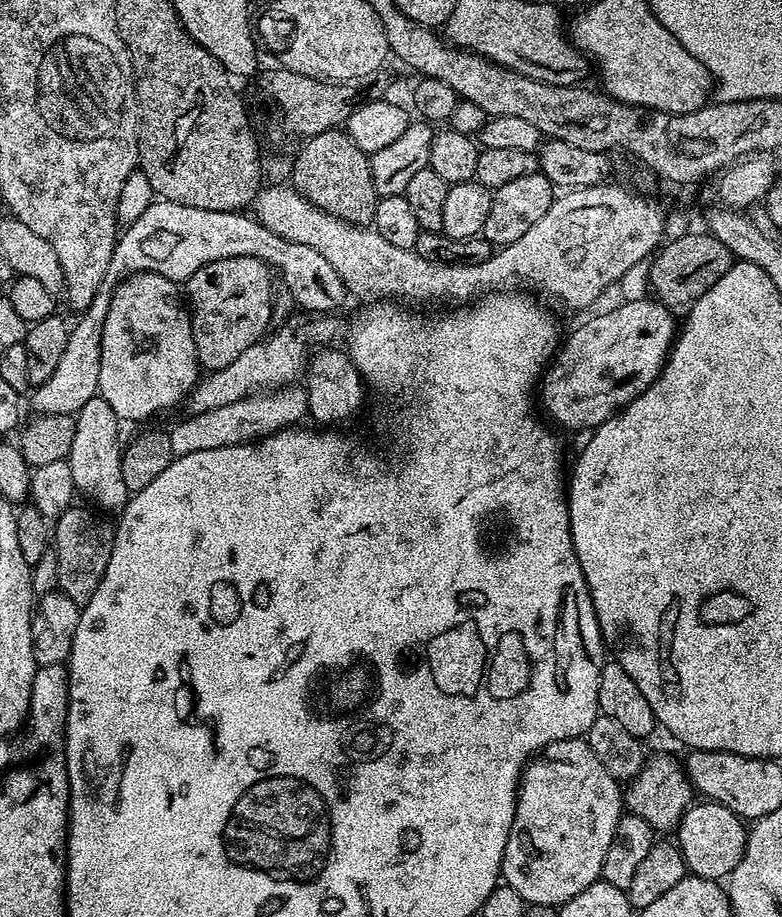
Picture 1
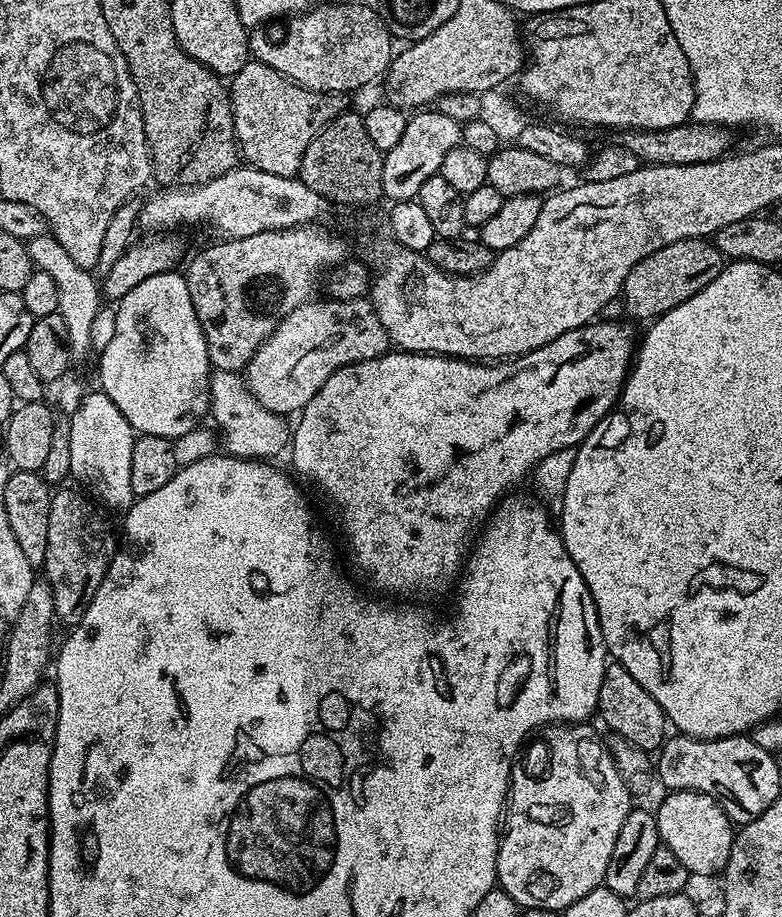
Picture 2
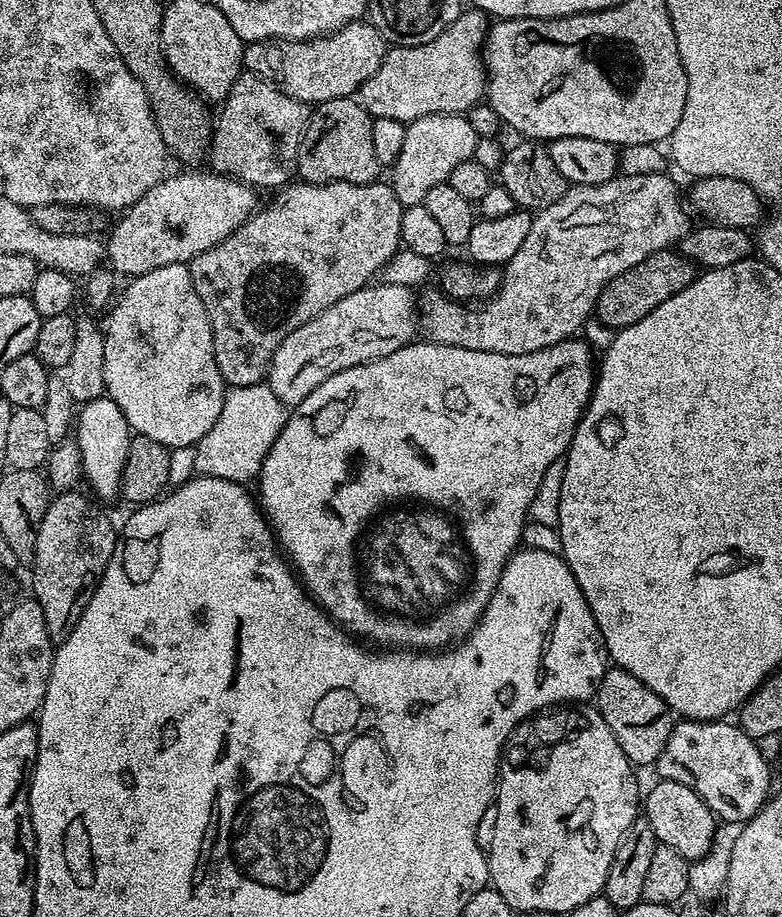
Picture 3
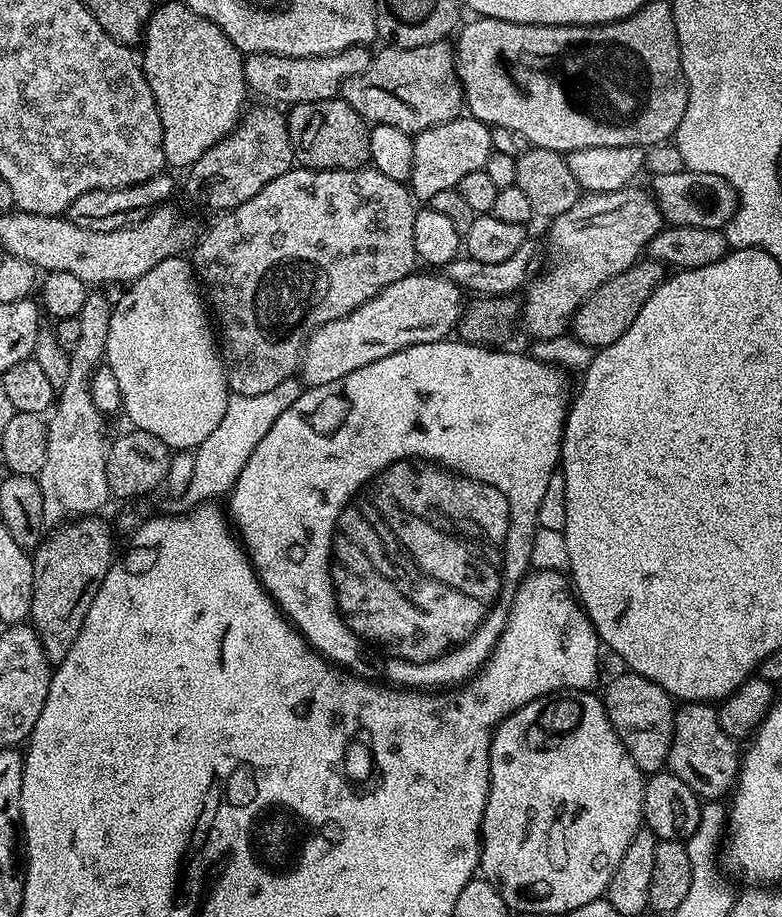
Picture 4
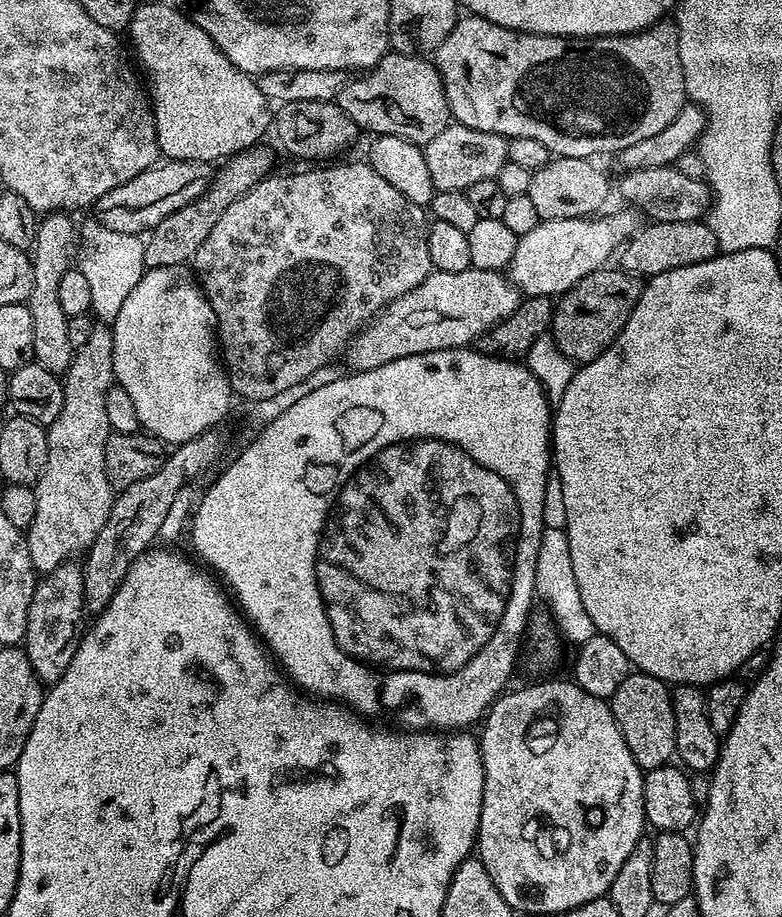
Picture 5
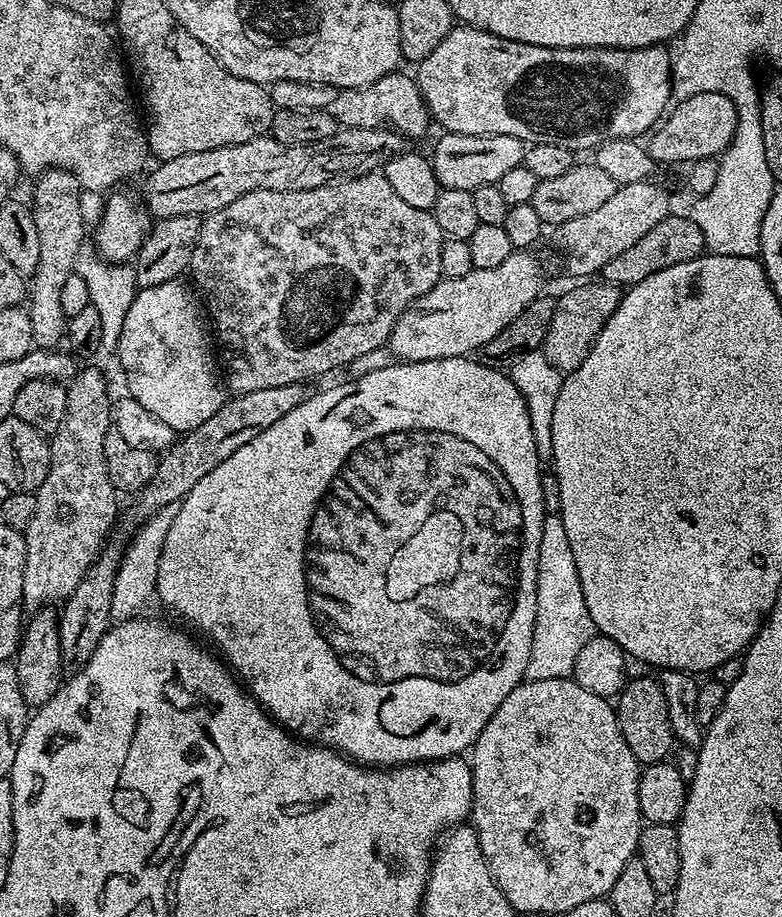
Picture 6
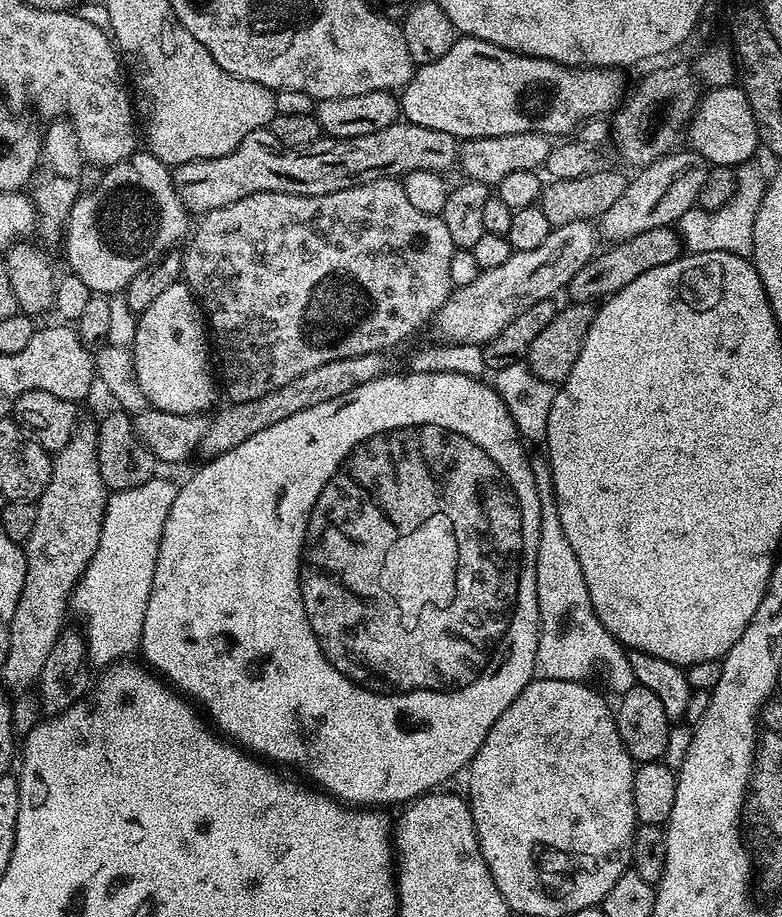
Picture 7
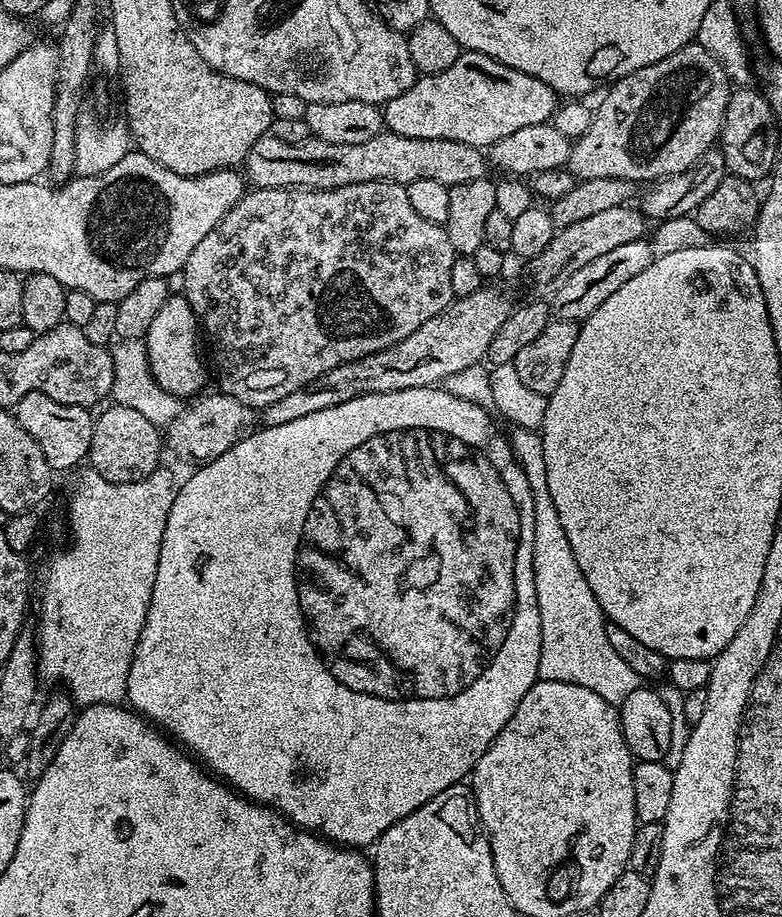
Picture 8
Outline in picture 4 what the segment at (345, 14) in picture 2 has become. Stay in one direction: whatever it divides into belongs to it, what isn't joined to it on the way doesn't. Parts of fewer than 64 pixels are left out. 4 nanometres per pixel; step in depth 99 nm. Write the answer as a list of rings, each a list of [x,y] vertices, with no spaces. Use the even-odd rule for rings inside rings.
[[[367,47],[347,48],[341,52],[335,52],[332,56],[307,56],[306,58],[294,58],[293,56],[279,56],[278,54],[258,54],[253,52],[244,57],[244,77],[249,89],[260,96],[265,96],[265,101],[275,102],[280,106],[291,106],[302,102],[318,102],[319,100],[333,99],[339,93],[340,88],[346,82],[346,78],[354,78],[354,74],[362,74],[366,66],[372,61],[373,53]]]

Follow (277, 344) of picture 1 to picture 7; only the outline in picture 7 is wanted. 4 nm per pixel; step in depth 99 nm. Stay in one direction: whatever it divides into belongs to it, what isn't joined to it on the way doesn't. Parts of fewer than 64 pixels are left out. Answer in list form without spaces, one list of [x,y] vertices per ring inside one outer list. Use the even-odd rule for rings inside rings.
[[[587,220],[566,222],[553,228],[535,250],[513,252],[502,266],[481,270],[470,286],[453,288],[434,317],[439,339],[446,344],[478,344],[483,346],[498,330],[514,322],[522,310],[530,310],[534,302],[551,300],[556,291],[567,289],[570,278],[586,266],[598,251],[598,232]]]

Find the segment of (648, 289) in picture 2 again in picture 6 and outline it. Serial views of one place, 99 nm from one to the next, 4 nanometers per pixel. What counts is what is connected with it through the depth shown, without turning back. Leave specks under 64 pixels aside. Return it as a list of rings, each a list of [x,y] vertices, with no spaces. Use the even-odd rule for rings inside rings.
[[[580,282],[577,288],[564,292],[556,300],[554,318],[550,318],[550,330],[546,330],[546,338],[542,345],[545,358],[550,366],[557,368],[560,373],[567,374],[578,370],[582,362],[586,362],[586,354],[594,346],[602,326],[614,314],[614,310],[620,305],[621,289],[615,284],[599,282]]]

